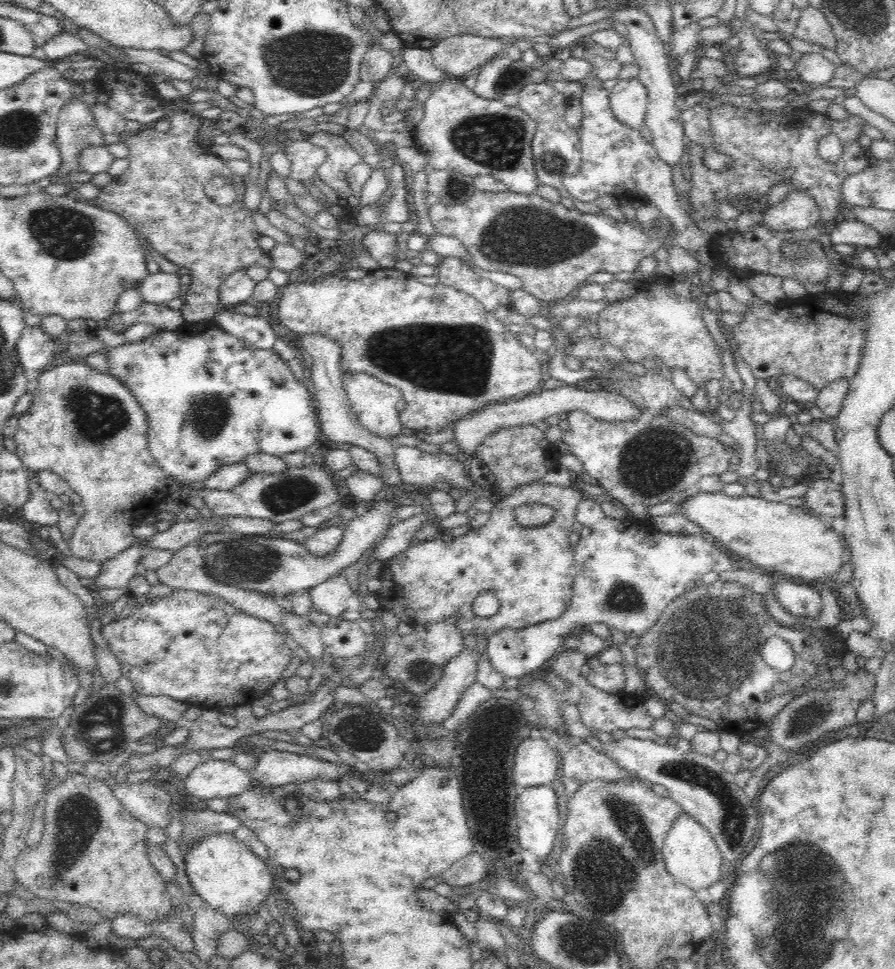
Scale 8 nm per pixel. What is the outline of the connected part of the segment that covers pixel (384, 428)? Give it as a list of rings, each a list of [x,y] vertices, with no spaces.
[[[343,373],[343,383],[352,410],[357,414],[357,419],[368,433],[391,440],[402,434],[405,428],[400,422],[403,394],[397,386],[392,386],[366,373]]]

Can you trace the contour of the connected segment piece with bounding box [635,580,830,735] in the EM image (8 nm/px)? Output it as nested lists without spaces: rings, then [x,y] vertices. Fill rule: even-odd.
[[[729,581],[712,582],[711,585],[700,586],[700,583],[680,595],[670,606],[664,609],[660,620],[643,637],[637,645],[637,668],[644,676],[645,687],[666,705],[680,704],[690,715],[705,717],[716,722],[723,732],[735,735],[748,734],[761,726],[756,717],[758,708],[773,696],[785,694],[798,689],[812,676],[820,672],[828,664],[830,652],[824,650],[822,642],[810,634],[800,630],[782,626],[771,616],[760,603],[760,595],[752,590],[740,587],[738,583]],[[771,636],[782,637],[790,643],[796,658],[795,667],[786,674],[773,669],[762,657],[761,646]]]

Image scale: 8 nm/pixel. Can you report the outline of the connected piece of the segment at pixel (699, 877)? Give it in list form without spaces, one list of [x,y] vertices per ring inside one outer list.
[[[689,815],[682,816],[680,822],[676,822],[672,826],[672,830],[665,838],[661,853],[668,872],[676,881],[686,885],[691,891],[703,890],[706,892],[712,884],[716,884],[718,880],[722,879],[727,868],[715,840]]]

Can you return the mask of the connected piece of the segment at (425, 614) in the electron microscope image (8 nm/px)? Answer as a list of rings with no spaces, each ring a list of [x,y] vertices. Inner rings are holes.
[[[548,478],[519,486],[514,493],[497,499],[486,524],[471,528],[462,536],[453,537],[450,542],[442,541],[439,536],[418,544],[411,544],[404,552],[383,563],[379,574],[380,586],[377,592],[380,611],[388,610],[399,620],[403,630],[416,625],[429,625],[456,617],[456,629],[463,639],[474,636],[491,639],[497,632],[512,629],[520,630],[546,621],[554,620],[564,614],[571,605],[573,584],[577,568],[573,548],[568,543],[568,534],[576,522],[578,505],[587,497],[576,485],[563,486]],[[529,503],[552,506],[552,520],[538,526],[522,526],[515,517],[519,506]],[[483,592],[493,592],[499,600],[499,610],[488,618],[476,616],[473,602]]]

